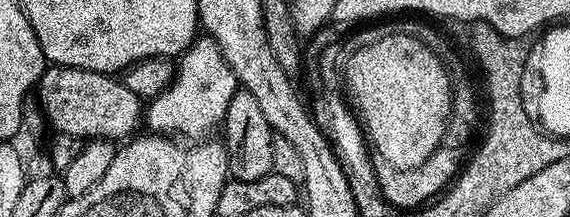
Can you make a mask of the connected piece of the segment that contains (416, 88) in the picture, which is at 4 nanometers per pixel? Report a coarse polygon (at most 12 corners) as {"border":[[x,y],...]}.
{"border":[[392,34],[342,83],[372,151],[412,169],[452,112],[443,58]]}

